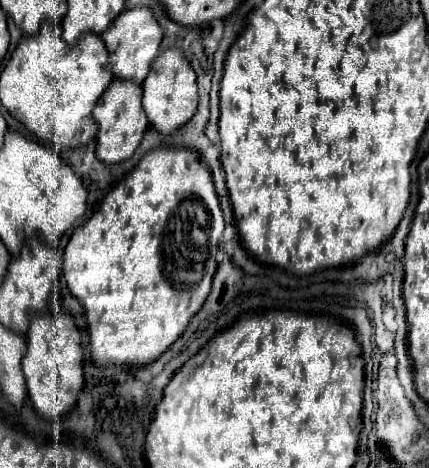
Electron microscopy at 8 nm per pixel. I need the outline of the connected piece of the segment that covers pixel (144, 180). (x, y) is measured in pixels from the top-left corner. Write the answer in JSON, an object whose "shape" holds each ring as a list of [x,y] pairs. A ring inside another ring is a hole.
{"shape":[[[160,147],[156,151],[146,153],[140,159],[140,163],[128,175],[124,175],[124,179],[120,183],[116,183],[110,189],[110,193],[106,195],[106,199],[102,201],[98,211],[94,211],[92,217],[72,233],[72,237],[64,249],[64,255],[62,255],[64,283],[68,285],[68,291],[82,303],[82,307],[86,311],[86,323],[88,323],[88,331],[90,331],[90,349],[92,349],[92,359],[96,363],[100,363],[100,365],[150,363],[150,361],[158,359],[184,333],[192,315],[200,311],[200,307],[204,305],[204,301],[210,293],[212,277],[214,277],[216,265],[218,265],[216,257],[218,257],[218,245],[220,245],[222,231],[224,231],[224,215],[222,215],[220,203],[218,203],[218,193],[214,189],[210,169],[198,157],[198,153],[188,147]]]}

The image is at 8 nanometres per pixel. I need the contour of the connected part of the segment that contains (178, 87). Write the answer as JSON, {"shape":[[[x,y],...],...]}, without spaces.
{"shape":[[[164,49],[152,61],[148,77],[142,83],[144,91],[144,111],[148,113],[148,121],[160,133],[172,133],[180,125],[184,125],[198,107],[196,93],[196,73],[188,65],[184,53],[180,49]]]}

